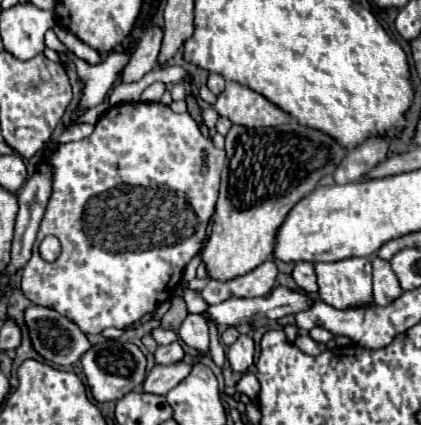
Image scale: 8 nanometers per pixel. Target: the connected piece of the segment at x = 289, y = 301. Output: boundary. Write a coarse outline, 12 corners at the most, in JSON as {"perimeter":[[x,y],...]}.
{"perimeter":[[278,286],[262,298],[210,306],[218,326],[278,320],[308,310],[308,294]]}

